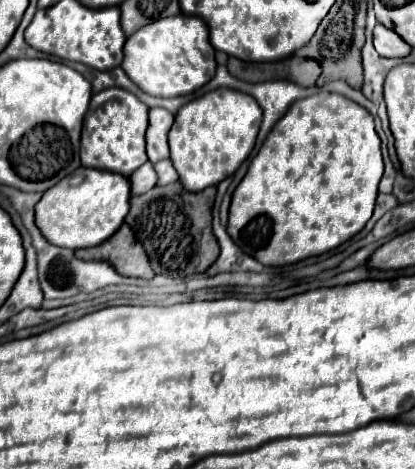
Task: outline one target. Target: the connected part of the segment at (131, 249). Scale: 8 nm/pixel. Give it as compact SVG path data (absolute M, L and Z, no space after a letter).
M127 223L121 225L121 229L115 233L115 237L109 237L97 247L89 249L77 249L75 255L79 259L93 259L93 261L109 261L117 273L125 277L139 277L139 279L153 279L155 273L147 261L147 253L139 241L135 241L135 235L131 233L131 227Z

